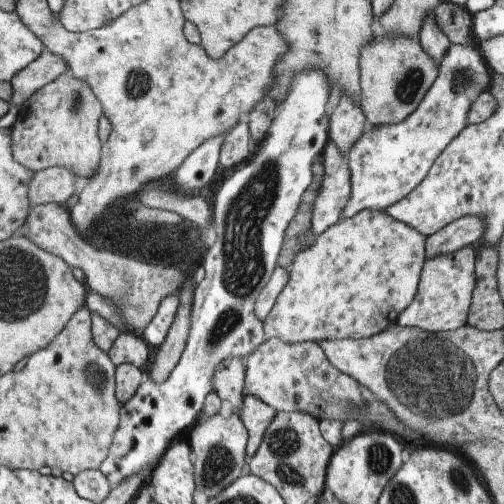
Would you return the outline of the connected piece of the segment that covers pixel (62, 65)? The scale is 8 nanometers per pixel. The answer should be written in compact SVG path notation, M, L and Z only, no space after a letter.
M44 49L34 62L16 73L11 80L13 94L11 100L8 101L12 106L11 111L21 111L34 92L68 71L70 71L69 66L64 57Z

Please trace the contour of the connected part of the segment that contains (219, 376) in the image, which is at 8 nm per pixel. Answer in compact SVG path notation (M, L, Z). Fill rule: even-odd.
M232 357L219 363L212 383L213 390L221 400L230 400L230 404L236 408L236 413L240 414L245 397L245 370L242 359Z

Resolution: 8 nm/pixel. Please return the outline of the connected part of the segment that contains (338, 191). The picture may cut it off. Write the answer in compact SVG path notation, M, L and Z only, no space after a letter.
M328 140L322 151L322 161L324 174L319 193L313 202L311 216L311 232L314 237L341 219L350 196L349 164L343 160L334 142Z

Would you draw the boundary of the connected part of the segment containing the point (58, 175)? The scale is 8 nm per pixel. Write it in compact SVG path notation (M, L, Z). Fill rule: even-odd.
M50 167L35 171L31 181L27 184L27 197L31 206L65 202L79 191L81 181L73 170L62 167Z

